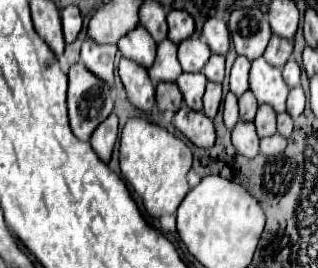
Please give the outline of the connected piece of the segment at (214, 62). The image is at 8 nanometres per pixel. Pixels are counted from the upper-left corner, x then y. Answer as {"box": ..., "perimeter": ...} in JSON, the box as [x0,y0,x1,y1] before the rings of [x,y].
{"box":[204,54,224,84],"perimeter":[[[212,54],[210,60],[208,60],[208,64],[204,66],[204,76],[206,76],[210,82],[222,84],[222,80],[224,80],[224,56]]]}

